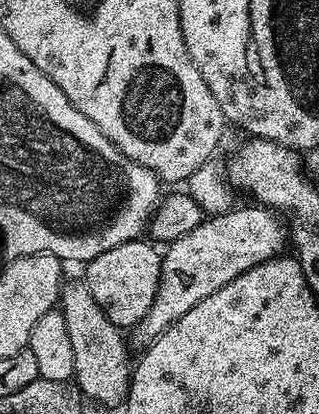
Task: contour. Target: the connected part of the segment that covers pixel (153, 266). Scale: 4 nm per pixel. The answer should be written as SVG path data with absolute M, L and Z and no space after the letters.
M139 237L124 241L124 245L116 245L116 249L108 249L85 264L84 282L92 297L96 297L96 305L108 313L108 321L112 321L112 325L123 329L137 328L148 309L152 309L152 301L160 285L162 256L163 252L153 242Z

